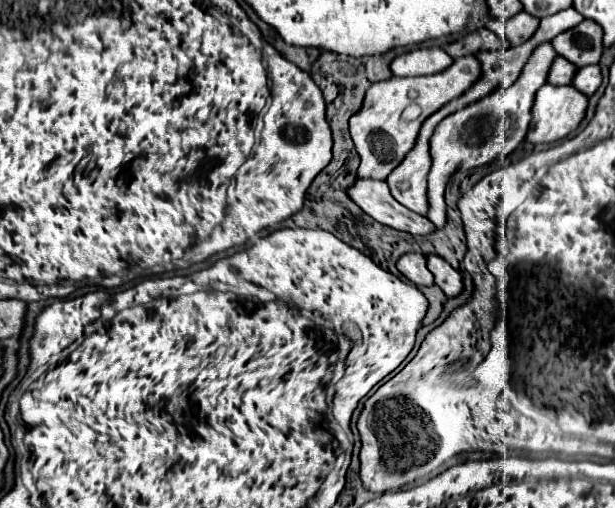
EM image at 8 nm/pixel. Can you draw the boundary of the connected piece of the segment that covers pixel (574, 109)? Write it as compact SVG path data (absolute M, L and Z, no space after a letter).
M543 85L537 91L535 103L533 103L533 121L531 121L531 129L527 133L527 141L529 143L553 143L559 139L565 139L569 133L573 133L579 123L583 121L585 113L587 113L587 105L589 99L579 93L573 85L567 87L555 87L555 85Z

